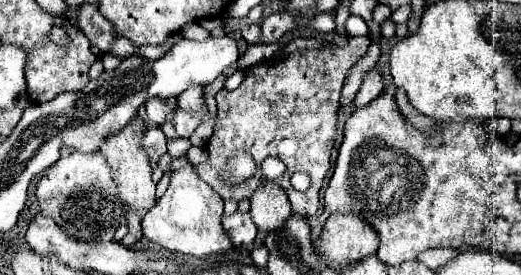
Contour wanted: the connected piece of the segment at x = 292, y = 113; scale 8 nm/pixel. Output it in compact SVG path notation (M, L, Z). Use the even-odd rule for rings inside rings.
M354 36L342 48L328 46L318 50L296 50L284 60L260 62L246 68L244 82L236 90L222 88L216 94L220 130L216 130L206 144L206 150L210 154L208 162L194 166L200 180L208 182L224 198L248 198L262 182L262 160L266 156L278 156L282 162L296 162L294 166L290 164L284 176L276 180L276 184L280 184L286 190L292 202L292 212L304 218L314 216L320 206L318 192L330 168L330 150L336 140L340 92L344 86L344 78L348 70L366 54L368 44L368 36ZM238 150L244 150L250 156L254 156L256 184L224 186L220 182L220 170ZM294 172L306 172L310 176L310 188L306 192L296 192L292 188L290 176Z

